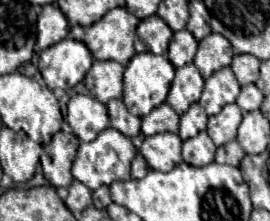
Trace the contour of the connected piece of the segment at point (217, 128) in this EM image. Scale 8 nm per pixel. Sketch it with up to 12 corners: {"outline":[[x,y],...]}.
{"outline":[[228,104],[208,118],[208,134],[216,146],[236,138],[242,110]]}

